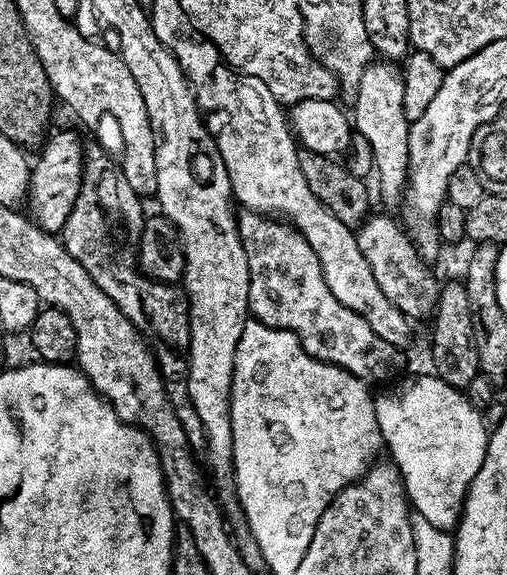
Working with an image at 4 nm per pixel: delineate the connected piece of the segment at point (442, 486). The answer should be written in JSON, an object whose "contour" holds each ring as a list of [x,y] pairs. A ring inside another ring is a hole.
{"contour":[[[435,374],[428,375],[406,375],[390,383],[386,392],[376,393],[373,409],[384,447],[401,471],[412,511],[427,518],[431,526],[453,530],[471,482],[483,466],[490,429],[485,428],[483,412],[471,406],[462,389],[453,388]]]}

